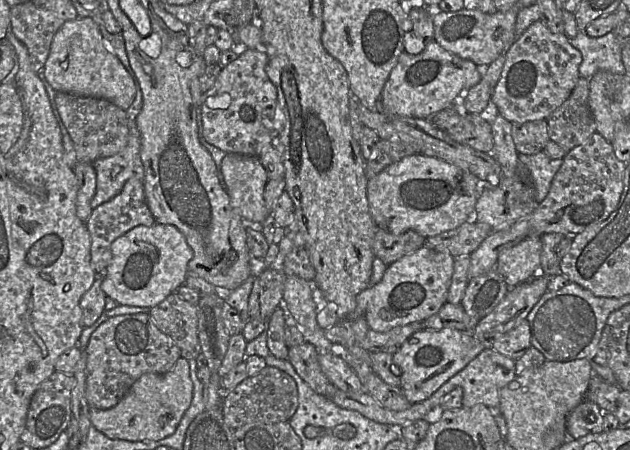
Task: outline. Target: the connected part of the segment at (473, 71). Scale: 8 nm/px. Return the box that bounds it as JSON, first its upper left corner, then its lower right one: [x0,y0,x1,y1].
[381,39,484,119]

